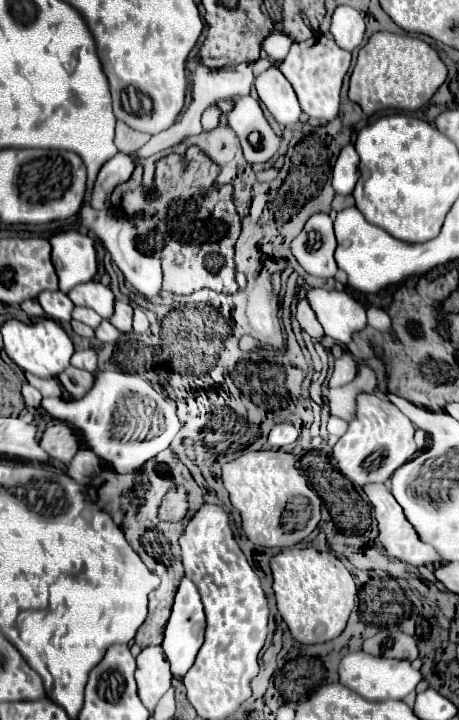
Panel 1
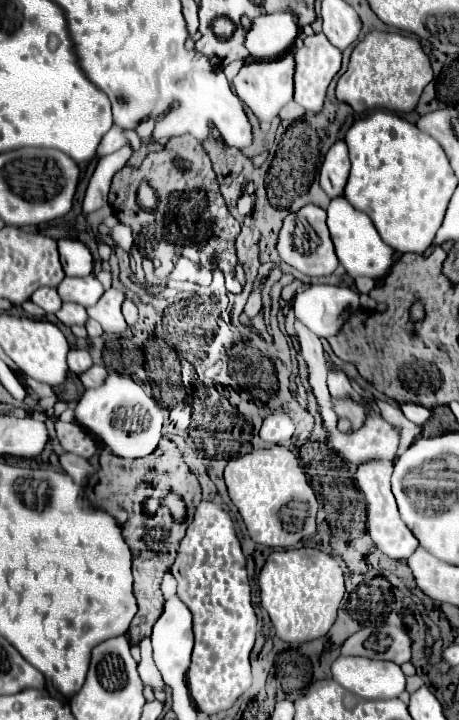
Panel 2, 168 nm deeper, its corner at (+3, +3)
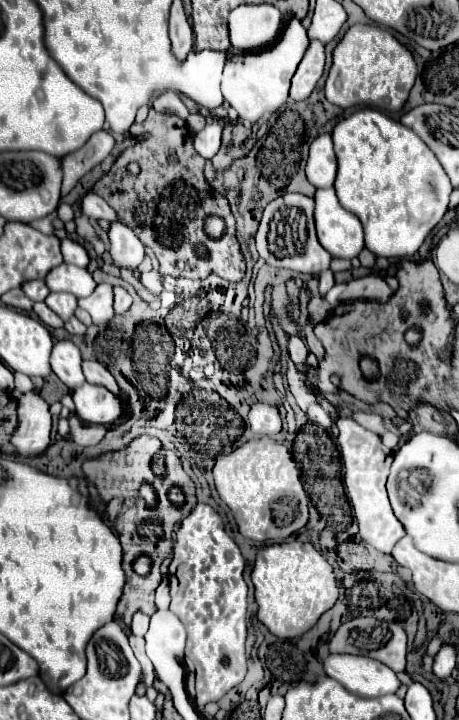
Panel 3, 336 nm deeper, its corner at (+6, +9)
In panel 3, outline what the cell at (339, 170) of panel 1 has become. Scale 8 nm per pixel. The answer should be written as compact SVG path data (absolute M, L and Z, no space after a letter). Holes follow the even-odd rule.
M319 134L309 144L309 158L305 166L307 180L315 188L331 188L337 174L337 158L329 134Z

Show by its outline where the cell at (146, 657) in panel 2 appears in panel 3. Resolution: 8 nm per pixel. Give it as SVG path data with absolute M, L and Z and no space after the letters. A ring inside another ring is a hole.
M137 612L137 614L133 616L131 632L133 632L133 634L137 634L137 636L145 636L147 628L149 628L149 616L147 616L147 614L143 614L143 612Z

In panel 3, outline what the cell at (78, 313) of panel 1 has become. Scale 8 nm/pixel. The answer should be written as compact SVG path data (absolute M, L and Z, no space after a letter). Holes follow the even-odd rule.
M51 292L45 300L45 304L57 312L57 316L61 316L65 322L73 316L75 308L77 308L77 298L71 294L55 294Z

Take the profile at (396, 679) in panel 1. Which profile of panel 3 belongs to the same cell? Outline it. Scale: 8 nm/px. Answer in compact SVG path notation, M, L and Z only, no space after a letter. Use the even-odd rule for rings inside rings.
M331 654L323 668L329 678L337 680L343 688L361 698L393 694L399 688L397 674L391 668L365 656Z

